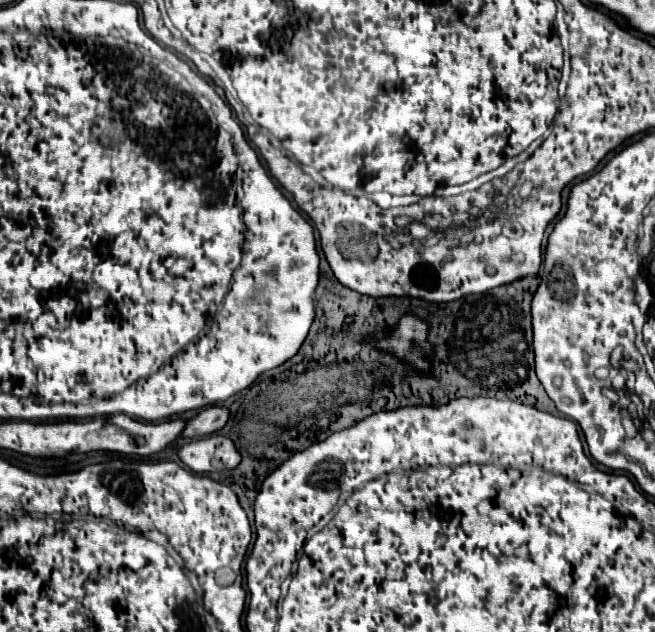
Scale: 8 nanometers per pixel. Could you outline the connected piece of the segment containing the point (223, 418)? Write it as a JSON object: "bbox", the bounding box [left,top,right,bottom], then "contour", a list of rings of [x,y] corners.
{"bbox":[180,407,230,439],"contour":[[[206,407],[196,417],[186,421],[184,433],[180,433],[180,437],[194,439],[194,437],[210,435],[224,427],[224,423],[228,421],[228,415],[230,415],[230,411],[224,407]]]}

